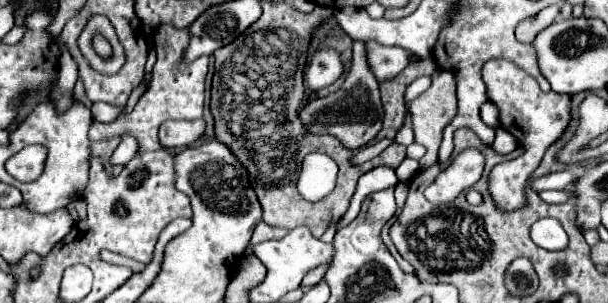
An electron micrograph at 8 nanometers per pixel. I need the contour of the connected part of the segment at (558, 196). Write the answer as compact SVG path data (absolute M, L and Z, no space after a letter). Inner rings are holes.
M565 189L565 191L543 191L543 193L539 193L539 195L541 195L541 199L545 199L547 203L565 203L565 201L569 201L569 199L575 199L569 189Z

